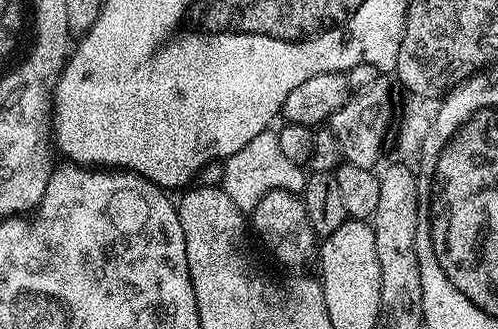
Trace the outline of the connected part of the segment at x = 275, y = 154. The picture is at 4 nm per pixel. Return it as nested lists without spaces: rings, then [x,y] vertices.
[[[271,128],[255,136],[250,144],[233,153],[224,163],[224,176],[220,187],[244,214],[252,213],[255,205],[269,191],[285,190],[299,194],[305,189],[306,171],[287,159],[280,149],[276,131]]]

